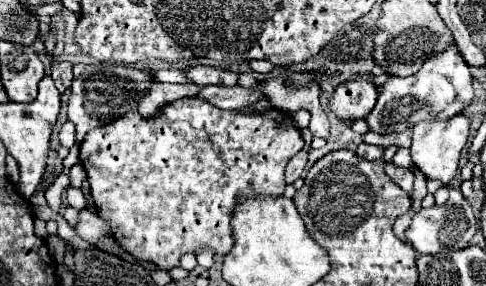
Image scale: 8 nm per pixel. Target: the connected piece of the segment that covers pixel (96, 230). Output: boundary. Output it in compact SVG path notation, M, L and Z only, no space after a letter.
M81 210L81 212L79 212L77 234L79 234L83 240L95 244L102 236L110 235L110 232L107 222L99 218L96 212Z

